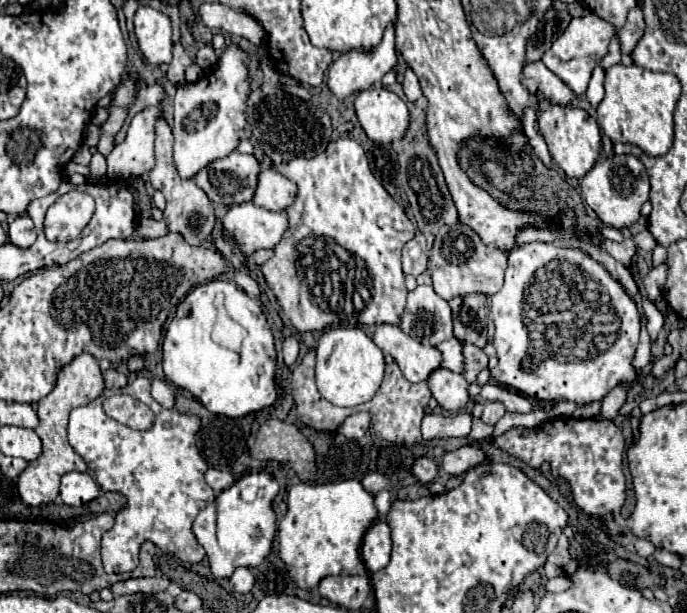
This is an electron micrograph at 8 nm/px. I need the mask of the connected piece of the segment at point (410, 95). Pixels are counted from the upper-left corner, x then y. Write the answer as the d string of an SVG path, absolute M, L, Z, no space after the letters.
M408 69L408 71L404 73L404 83L402 83L402 87L404 87L404 95L406 95L408 101L416 103L416 101L422 97L422 91L420 91L420 85L418 85L418 77L414 75L412 69Z

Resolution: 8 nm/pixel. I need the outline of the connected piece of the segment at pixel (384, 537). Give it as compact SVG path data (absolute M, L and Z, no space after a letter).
M376 521L364 535L362 541L362 559L364 565L370 569L370 573L380 571L390 563L390 551L392 551L392 539L390 539L390 527L388 523Z

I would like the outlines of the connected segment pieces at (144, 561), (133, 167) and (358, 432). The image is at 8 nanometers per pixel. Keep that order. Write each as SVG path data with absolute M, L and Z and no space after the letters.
M146 541L140 548L139 564L134 571L129 574L118 575L119 580L128 578L154 577L156 575L156 565L154 565L154 551L156 547Z
M162 107L140 111L128 129L126 139L114 147L108 159L108 179L122 181L130 175L142 175L154 167L154 121Z
M354 413L350 415L342 425L340 425L340 433L346 435L348 439L358 439L362 437L366 431L370 429L370 415L368 413Z

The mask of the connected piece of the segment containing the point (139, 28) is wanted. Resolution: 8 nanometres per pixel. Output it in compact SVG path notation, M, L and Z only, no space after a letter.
M140 7L134 17L134 33L140 45L140 51L152 65L170 63L172 59L172 21L166 13Z

